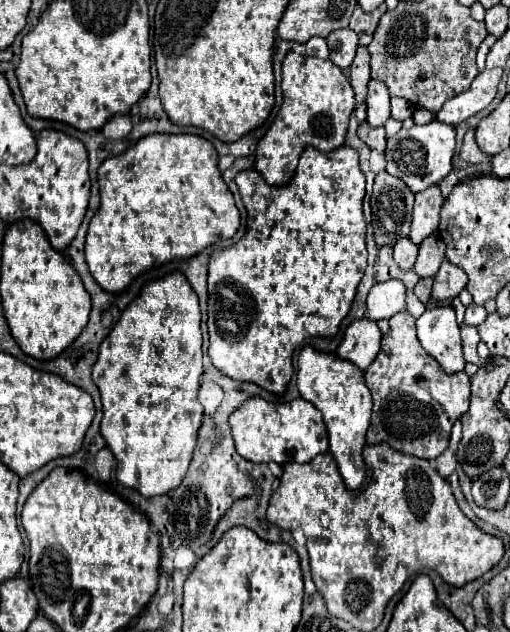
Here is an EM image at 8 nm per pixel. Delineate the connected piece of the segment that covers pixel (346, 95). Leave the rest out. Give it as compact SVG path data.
M291 50L283 60L283 104L255 148L255 168L261 172L267 184L287 184L297 168L297 160L305 146L315 146L321 152L331 152L345 142L349 116L355 110L355 96L349 80L341 68L331 60L311 58Z

